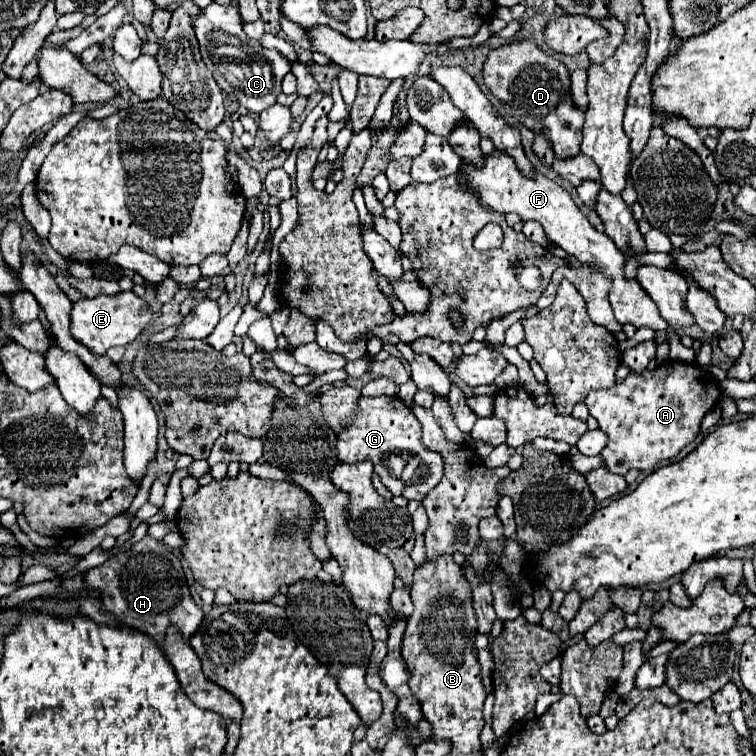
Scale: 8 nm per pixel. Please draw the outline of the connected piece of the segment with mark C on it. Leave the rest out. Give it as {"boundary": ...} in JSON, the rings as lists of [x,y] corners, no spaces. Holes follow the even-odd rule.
{"boundary":[[[212,2],[210,6],[200,10],[200,16],[196,16],[194,24],[194,34],[196,40],[200,44],[200,52],[202,58],[206,60],[206,66],[212,70],[218,86],[228,92],[234,94],[238,98],[238,102],[242,106],[246,106],[250,112],[262,112],[266,108],[270,108],[272,104],[276,104],[276,96],[280,94],[280,84],[282,78],[290,72],[290,62],[282,58],[282,54],[278,50],[266,50],[260,46],[258,40],[250,40],[246,36],[246,32],[242,30],[242,18],[238,12],[238,6],[220,6],[216,2]],[[236,60],[242,62],[236,66]],[[244,62],[252,62],[254,64],[244,64]]]}

